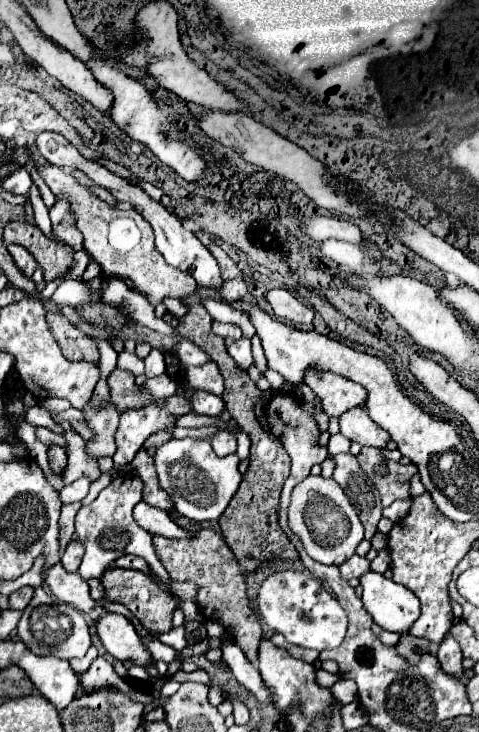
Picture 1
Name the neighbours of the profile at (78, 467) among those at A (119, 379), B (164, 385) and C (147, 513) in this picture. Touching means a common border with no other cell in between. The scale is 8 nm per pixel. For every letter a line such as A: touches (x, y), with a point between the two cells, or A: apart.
A: apart
B: apart
C: apart

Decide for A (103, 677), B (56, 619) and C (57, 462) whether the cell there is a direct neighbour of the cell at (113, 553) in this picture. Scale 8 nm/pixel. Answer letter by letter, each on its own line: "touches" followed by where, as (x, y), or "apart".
A: apart
B: apart
C: apart

